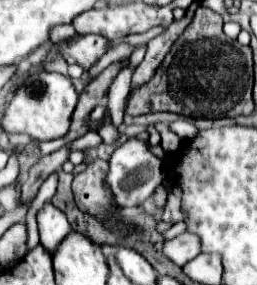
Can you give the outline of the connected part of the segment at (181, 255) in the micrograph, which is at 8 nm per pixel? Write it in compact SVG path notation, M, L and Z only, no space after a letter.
M180 234L172 240L166 240L162 246L162 254L172 260L178 266L184 266L186 262L190 262L192 258L196 258L200 254L200 244L198 238L192 234Z

